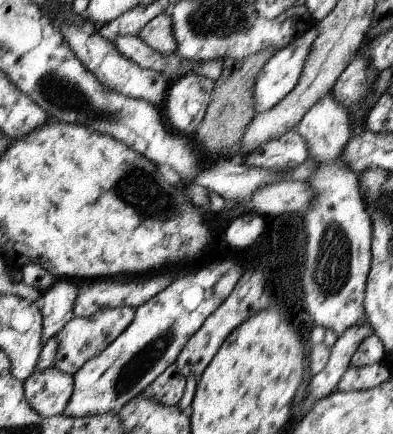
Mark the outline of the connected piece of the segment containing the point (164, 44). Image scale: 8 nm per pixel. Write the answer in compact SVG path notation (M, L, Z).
M169 11L152 18L137 35L149 48L161 56L169 56L175 52L172 20Z

